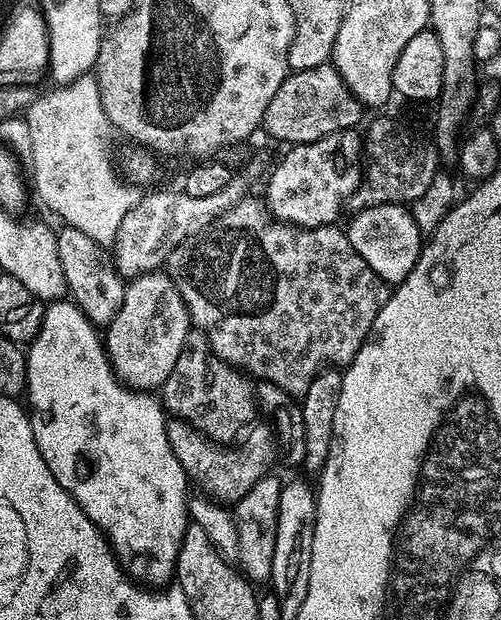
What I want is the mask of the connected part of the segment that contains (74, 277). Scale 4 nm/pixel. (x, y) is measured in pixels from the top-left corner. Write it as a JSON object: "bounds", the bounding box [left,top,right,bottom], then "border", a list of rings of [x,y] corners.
{"bounds":[57,225,126,328],"border":[[[68,225],[62,226],[57,231],[57,244],[59,245],[59,265],[63,265],[63,277],[68,294],[72,302],[76,303],[85,315],[98,328],[108,327],[109,322],[119,313],[119,305],[123,305],[123,293],[126,280],[117,272],[117,265],[112,258],[101,255],[89,255],[86,259],[77,259],[73,263],[73,247],[92,248],[94,243],[83,229]]]}

